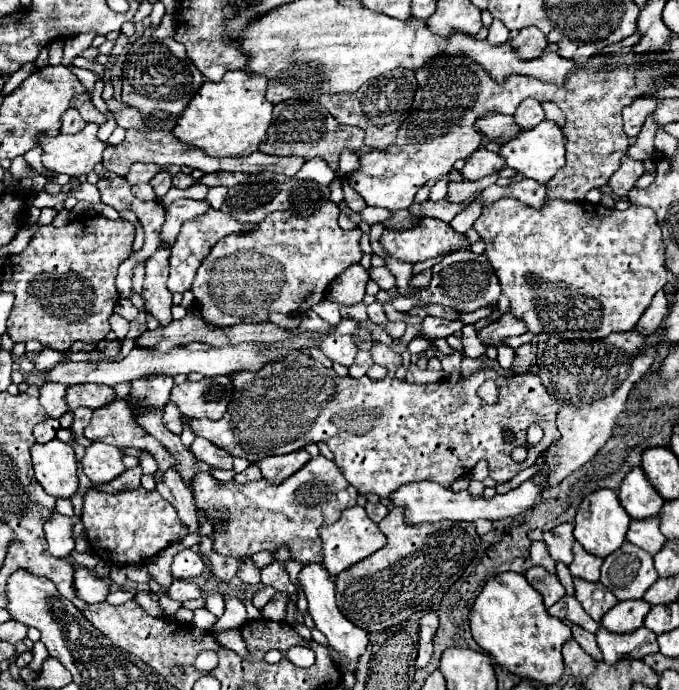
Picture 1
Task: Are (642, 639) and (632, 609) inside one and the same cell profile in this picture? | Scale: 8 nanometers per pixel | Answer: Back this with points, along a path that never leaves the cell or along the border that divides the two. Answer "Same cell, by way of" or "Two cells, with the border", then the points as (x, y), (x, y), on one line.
Two cells, with the border (600, 627), (606, 628), (609, 632), (614, 632), (615, 634), (628, 634), (629, 632), (636, 632), (637, 628), (642, 628), (644, 625)

